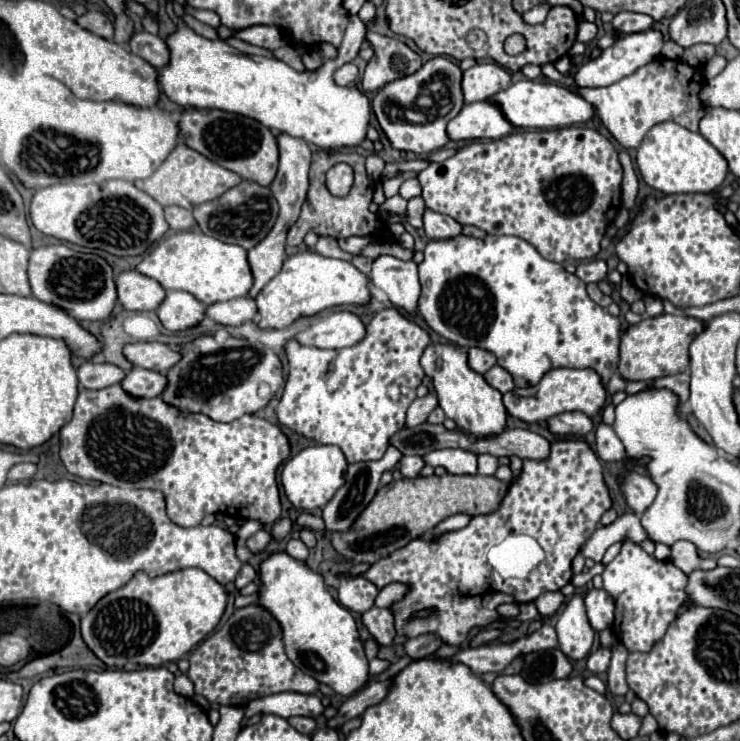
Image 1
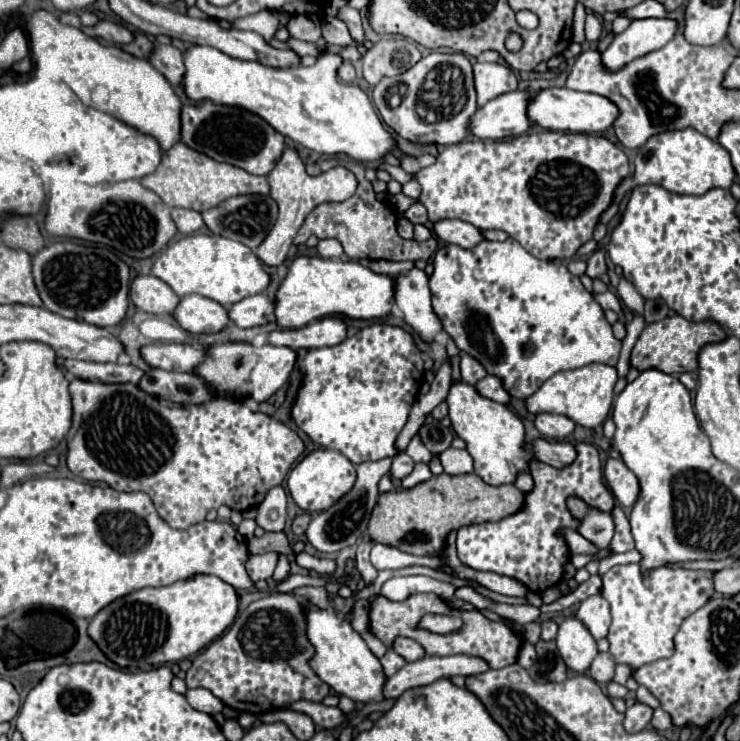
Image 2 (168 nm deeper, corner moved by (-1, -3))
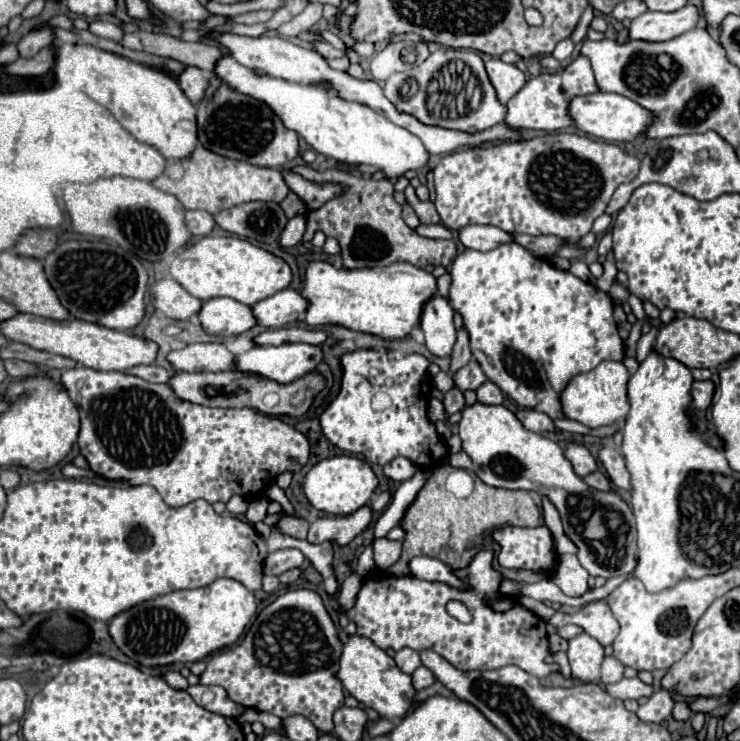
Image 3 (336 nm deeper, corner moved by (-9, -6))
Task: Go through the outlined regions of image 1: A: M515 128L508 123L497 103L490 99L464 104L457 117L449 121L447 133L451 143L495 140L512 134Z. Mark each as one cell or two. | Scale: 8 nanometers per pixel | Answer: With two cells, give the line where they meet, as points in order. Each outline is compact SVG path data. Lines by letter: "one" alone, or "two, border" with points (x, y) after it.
A: one

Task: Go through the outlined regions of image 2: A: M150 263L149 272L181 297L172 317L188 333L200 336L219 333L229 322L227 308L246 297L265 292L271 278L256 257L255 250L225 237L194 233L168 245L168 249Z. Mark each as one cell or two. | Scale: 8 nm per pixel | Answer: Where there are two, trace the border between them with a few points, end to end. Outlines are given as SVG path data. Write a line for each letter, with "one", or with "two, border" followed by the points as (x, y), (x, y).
A: two, border (181, 297), (185, 294), (201, 294), (216, 300), (226, 308)

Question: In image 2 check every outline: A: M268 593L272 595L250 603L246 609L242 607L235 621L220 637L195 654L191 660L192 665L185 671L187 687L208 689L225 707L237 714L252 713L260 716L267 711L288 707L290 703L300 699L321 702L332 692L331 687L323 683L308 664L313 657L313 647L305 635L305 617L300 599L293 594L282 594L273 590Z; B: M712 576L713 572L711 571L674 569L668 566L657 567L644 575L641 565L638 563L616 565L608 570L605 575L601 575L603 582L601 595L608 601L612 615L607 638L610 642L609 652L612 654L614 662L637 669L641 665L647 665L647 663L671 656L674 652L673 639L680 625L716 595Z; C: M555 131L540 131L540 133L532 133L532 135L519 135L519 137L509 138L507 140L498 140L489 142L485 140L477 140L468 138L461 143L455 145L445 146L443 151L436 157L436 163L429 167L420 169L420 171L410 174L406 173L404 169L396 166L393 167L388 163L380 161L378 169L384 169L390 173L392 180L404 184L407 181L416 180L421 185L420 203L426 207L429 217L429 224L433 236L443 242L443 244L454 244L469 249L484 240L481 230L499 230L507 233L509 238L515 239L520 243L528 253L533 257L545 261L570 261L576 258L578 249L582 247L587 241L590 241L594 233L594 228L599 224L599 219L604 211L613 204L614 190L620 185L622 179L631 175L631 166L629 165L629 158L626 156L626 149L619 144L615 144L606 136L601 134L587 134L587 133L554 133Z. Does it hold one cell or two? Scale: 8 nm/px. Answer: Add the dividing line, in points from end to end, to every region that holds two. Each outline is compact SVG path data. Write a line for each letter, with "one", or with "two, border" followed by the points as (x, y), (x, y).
A: one
B: one
C: two, border (430, 225), (442, 218), (459, 218), (470, 222), (480, 230)

